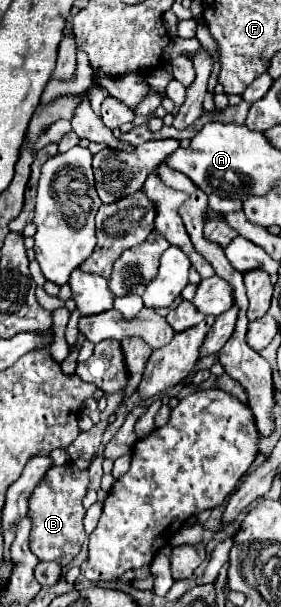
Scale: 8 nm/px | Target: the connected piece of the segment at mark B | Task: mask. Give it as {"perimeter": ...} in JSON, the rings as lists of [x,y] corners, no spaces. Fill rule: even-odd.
{"perimeter":[[[73,463],[51,467],[47,471],[47,477],[39,481],[35,491],[29,497],[29,513],[31,513],[31,539],[29,547],[37,555],[39,561],[55,561],[59,565],[69,565],[75,555],[81,551],[81,545],[85,543],[87,535],[83,529],[83,517],[85,507],[71,507],[71,503],[81,503],[87,493],[89,485],[89,469],[79,469]],[[81,497],[81,499],[79,499]]]}

